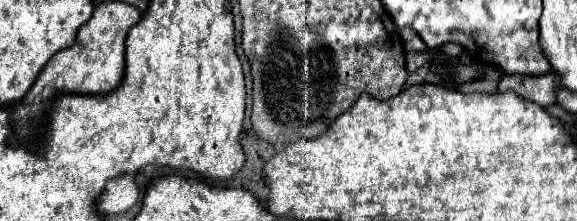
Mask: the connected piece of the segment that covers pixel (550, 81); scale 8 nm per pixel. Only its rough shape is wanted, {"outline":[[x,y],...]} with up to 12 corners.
{"outline":[[554,74],[502,76],[498,92],[514,90],[542,108],[556,104]]}

